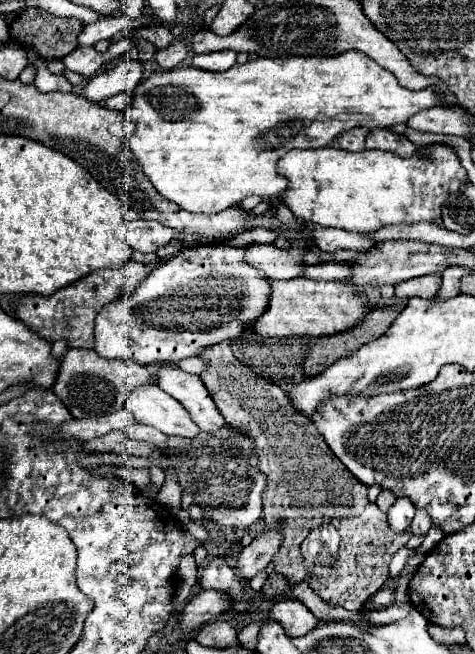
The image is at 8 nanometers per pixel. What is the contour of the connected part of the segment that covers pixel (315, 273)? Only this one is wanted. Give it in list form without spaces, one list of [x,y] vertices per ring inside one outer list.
[[[319,262],[319,264],[305,264],[301,266],[303,276],[309,280],[343,280],[351,272],[341,262]]]

